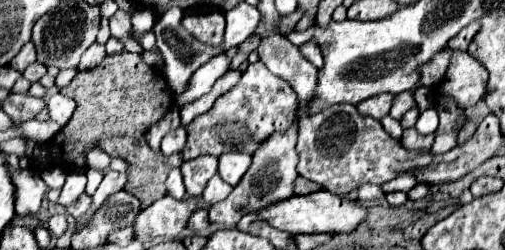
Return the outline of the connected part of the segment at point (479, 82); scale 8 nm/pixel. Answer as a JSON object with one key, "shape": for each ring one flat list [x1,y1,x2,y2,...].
{"shape":[[453,51,451,63,443,83,437,87,437,95,453,95,459,107,473,107,485,93,487,69,479,65,469,53]]}

